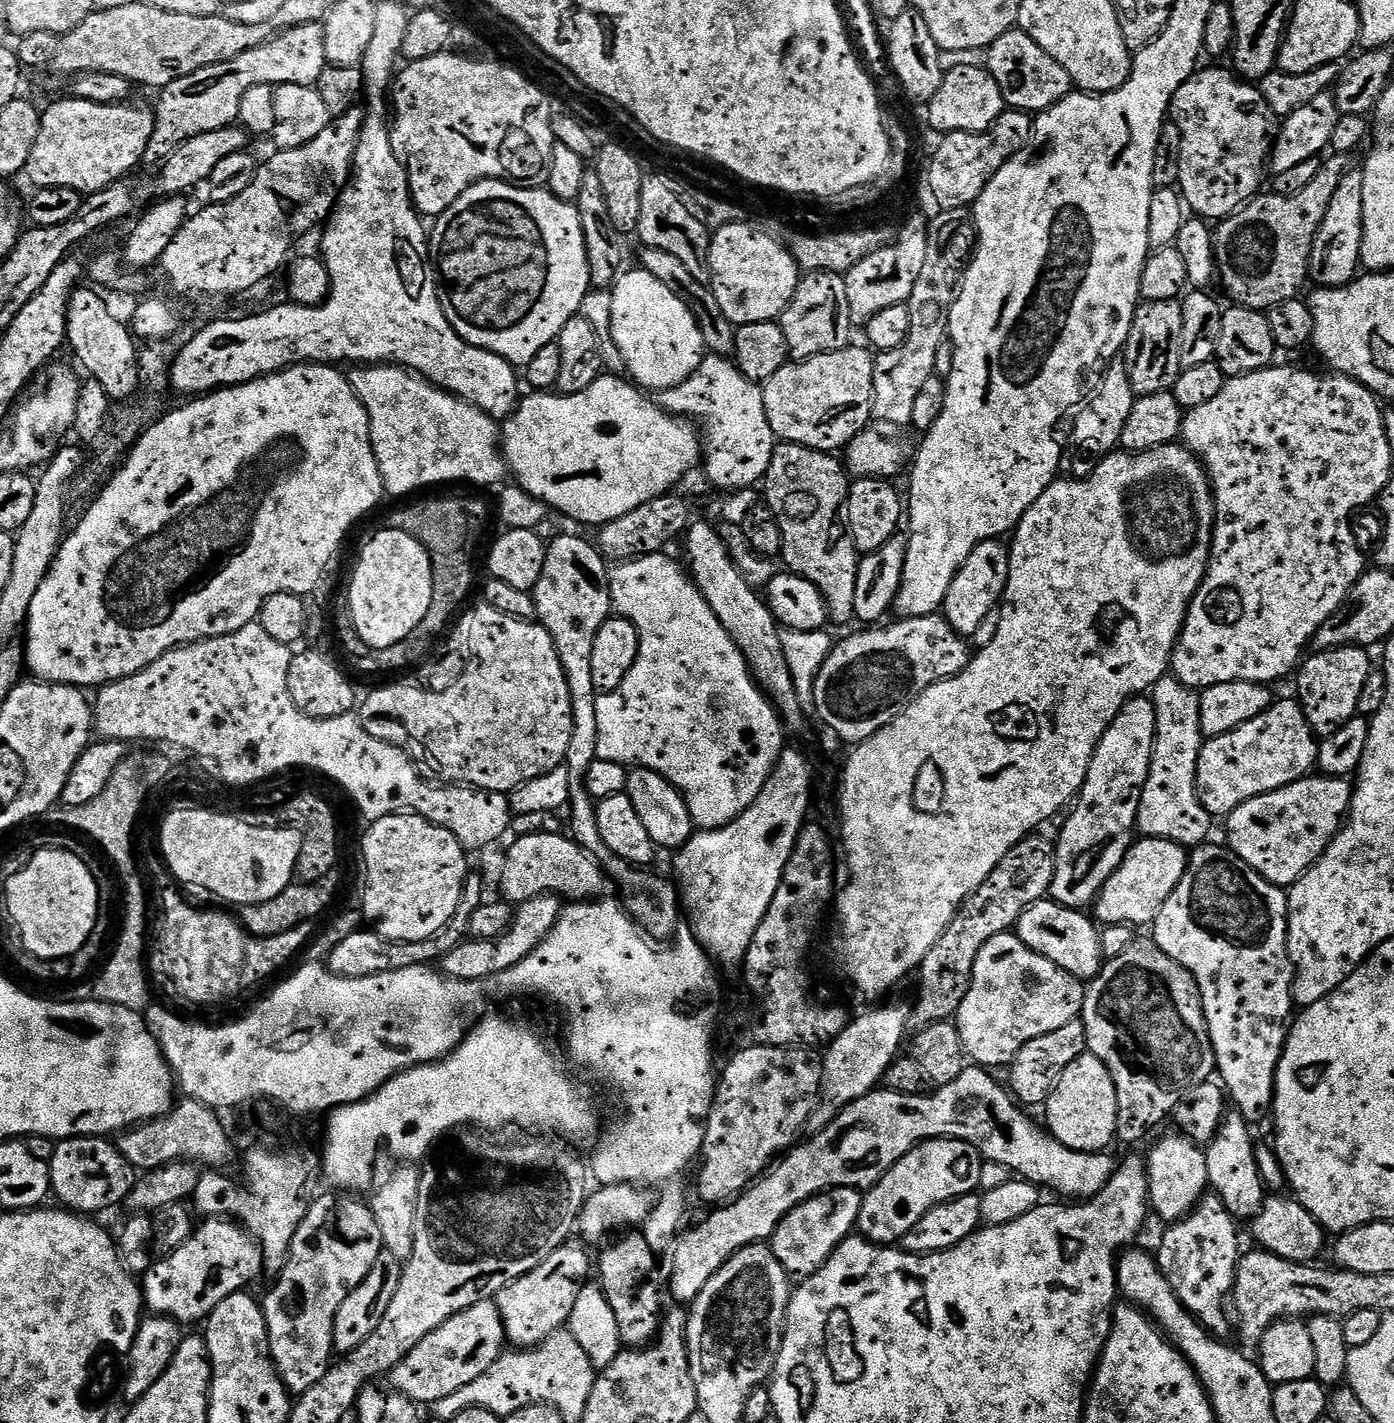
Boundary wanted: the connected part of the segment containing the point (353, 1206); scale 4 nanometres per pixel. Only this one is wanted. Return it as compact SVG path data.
M332 1194L336 1196L320 1196L308 1204L306 1218L298 1226L294 1234L294 1242L288 1251L288 1260L279 1276L275 1277L268 1297L263 1297L262 1307L266 1326L268 1327L268 1349L272 1355L272 1365L276 1368L280 1380L289 1393L299 1394L310 1390L328 1373L334 1360L332 1335L334 1322L342 1302L350 1295L370 1274L375 1266L378 1254L384 1251L382 1230L374 1218L371 1207L364 1204L363 1199L352 1194Z

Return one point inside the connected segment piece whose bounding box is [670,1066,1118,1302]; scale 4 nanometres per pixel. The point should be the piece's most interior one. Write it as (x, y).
(867, 1138)

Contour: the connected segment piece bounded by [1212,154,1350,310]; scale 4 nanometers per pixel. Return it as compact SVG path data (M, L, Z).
M1332 154L1329 157L1329 160L1321 159L1318 174L1314 174L1314 179L1307 186L1302 186L1302 190L1289 196L1257 194L1238 211L1215 225L1212 245L1216 255L1216 270L1219 283L1224 283L1224 288L1232 299L1229 301L1246 308L1267 310L1301 295L1304 283L1307 285L1310 280L1308 263L1312 257L1314 238L1322 226L1322 218L1326 218L1326 210L1330 207L1330 198L1334 198L1334 190L1338 190L1342 178L1350 170L1347 155Z

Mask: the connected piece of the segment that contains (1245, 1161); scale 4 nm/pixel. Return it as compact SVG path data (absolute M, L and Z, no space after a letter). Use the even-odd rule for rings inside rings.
M1235 1110L1227 1113L1212 1143L1207 1145L1204 1157L1208 1167L1211 1191L1222 1198L1224 1205L1238 1222L1251 1221L1262 1210L1266 1199L1266 1185L1256 1161L1257 1145L1252 1144L1253 1129Z

